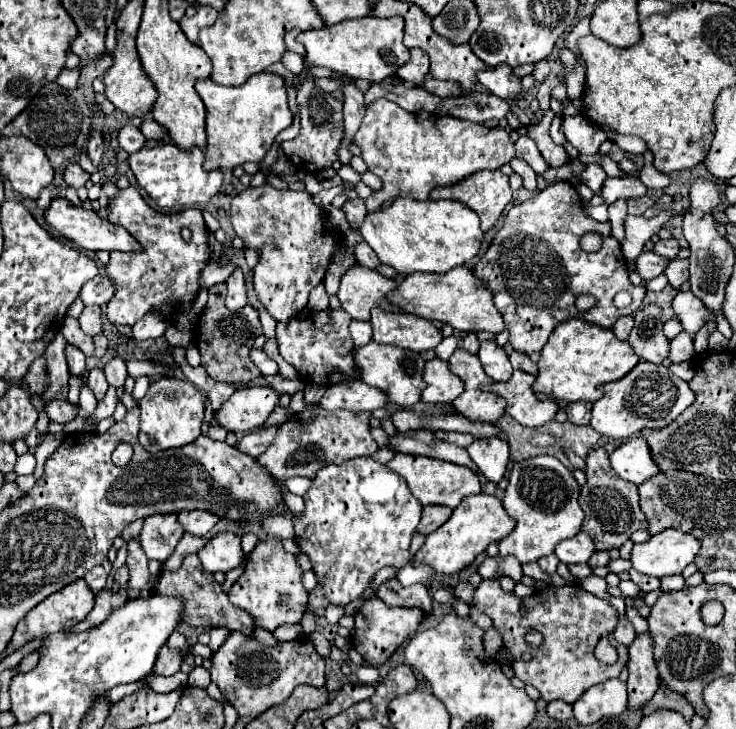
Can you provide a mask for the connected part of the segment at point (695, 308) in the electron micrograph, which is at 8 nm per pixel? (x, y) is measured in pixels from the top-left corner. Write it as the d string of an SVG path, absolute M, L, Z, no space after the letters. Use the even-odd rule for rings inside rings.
M678 292L674 296L672 308L674 308L676 318L680 320L684 332L688 332L688 334L696 334L702 328L704 318L708 318L708 310L704 310L702 302L696 300L696 296L690 292Z

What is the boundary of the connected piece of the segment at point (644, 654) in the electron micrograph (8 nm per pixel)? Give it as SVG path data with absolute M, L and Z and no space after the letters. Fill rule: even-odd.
M650 634L636 636L634 644L628 648L628 710L640 710L654 696L660 686L656 662L652 658L652 638Z

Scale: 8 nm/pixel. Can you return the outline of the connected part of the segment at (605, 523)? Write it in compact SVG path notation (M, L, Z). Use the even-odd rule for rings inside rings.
M596 448L586 456L586 478L588 480L580 492L580 506L586 514L582 522L582 532L592 536L596 550L602 552L620 548L632 532L646 528L646 518L638 504L638 486L620 480L616 472L610 470L606 450Z

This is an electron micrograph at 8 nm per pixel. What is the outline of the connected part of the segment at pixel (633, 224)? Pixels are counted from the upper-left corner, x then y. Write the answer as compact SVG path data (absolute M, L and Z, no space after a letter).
M662 210L656 218L644 218L644 216L626 216L624 220L624 244L622 244L622 252L626 260L634 260L638 258L638 254L642 252L644 244L658 234L658 230L662 228L662 224L666 224L674 214L684 214L684 212L676 212L676 210Z

